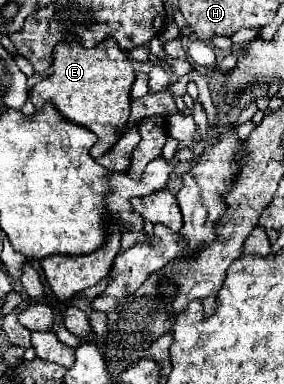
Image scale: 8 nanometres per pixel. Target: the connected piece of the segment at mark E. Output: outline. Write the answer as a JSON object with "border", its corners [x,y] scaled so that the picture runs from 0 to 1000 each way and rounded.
{"border":[[[377,99],[335,125],[292,125],[264,104],[222,104],[194,120],[187,193],[130,214],[102,255],[130,286],[180,260],[236,313],[327,339],[342,349],[335,406],[356,406],[412,370],[412,339],[433,339],[454,313],[454,224],[468,208],[475,182],[461,151],[419,125],[405,99]]]}

